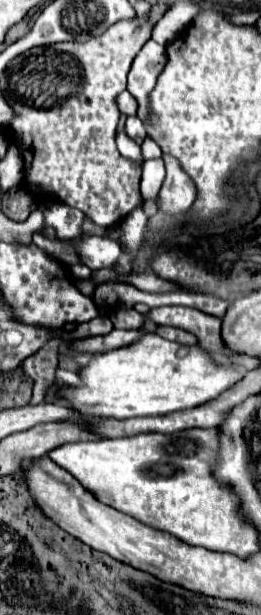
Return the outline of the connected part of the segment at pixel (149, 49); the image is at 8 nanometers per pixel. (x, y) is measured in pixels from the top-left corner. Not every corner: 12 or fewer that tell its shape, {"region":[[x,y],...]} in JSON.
{"region":[[148,40],[128,74],[137,116],[148,122],[166,48]]}

